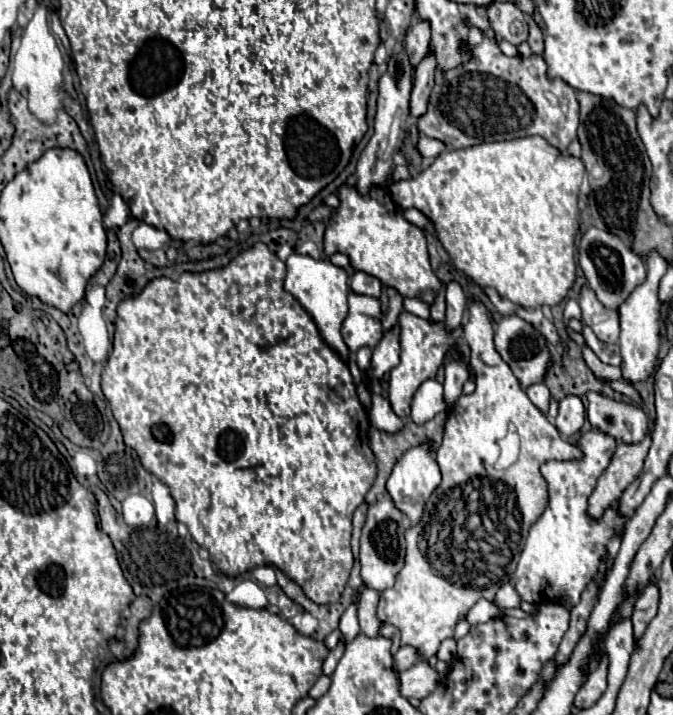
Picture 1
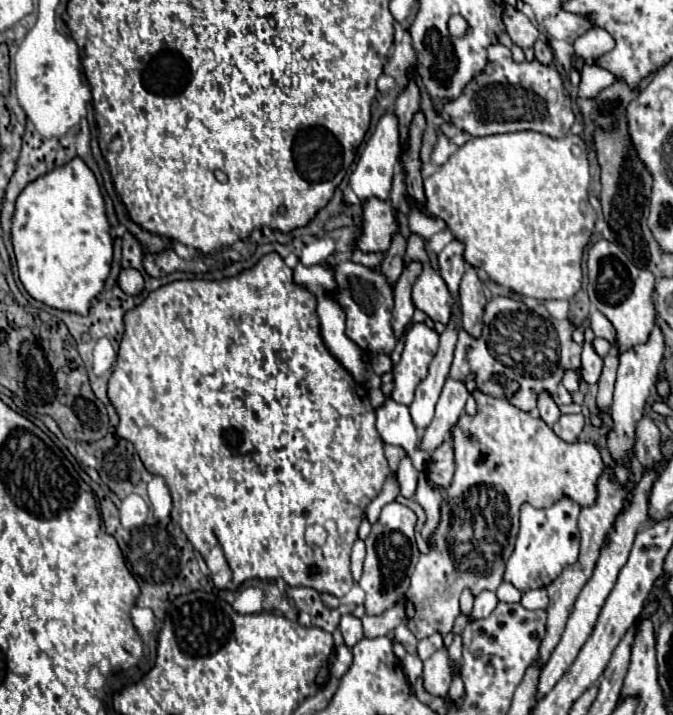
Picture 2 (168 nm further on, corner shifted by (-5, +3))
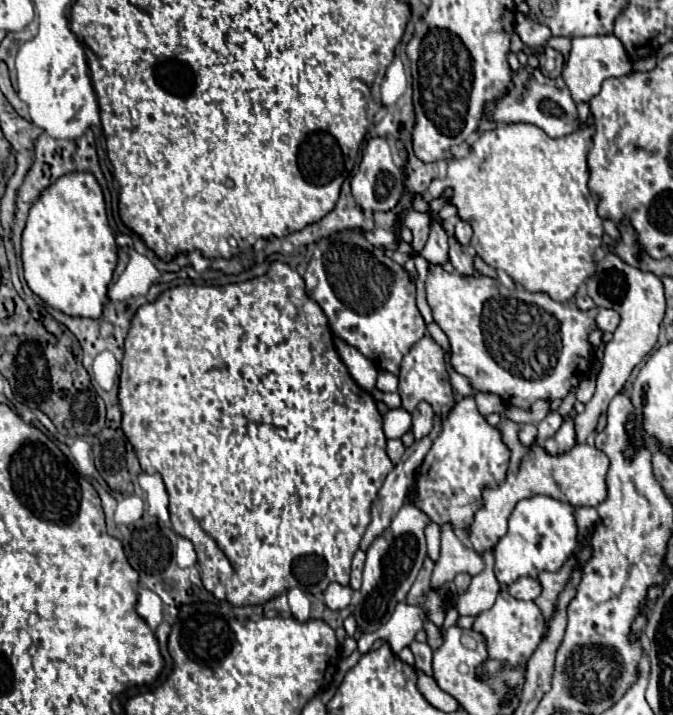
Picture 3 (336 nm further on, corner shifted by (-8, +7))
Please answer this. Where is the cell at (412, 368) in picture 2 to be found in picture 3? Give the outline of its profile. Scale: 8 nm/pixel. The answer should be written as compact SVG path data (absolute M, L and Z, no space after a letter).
M429 335L417 341L413 349L403 357L399 373L399 395L403 399L403 409L407 409L409 413L413 413L421 401L427 401L433 407L435 415L439 415L441 419L445 419L455 405L455 391L447 373L445 353Z

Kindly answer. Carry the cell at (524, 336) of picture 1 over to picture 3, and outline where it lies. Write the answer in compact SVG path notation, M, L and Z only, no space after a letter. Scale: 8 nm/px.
M435 267L435 273L431 269L425 281L425 289L427 303L433 311L433 319L449 337L451 363L455 371L469 377L477 391L499 395L505 407L529 409L537 399L563 399L591 371L593 347L587 341L587 337L593 329L597 329L597 307L581 311L573 301L557 303L547 293L507 289L499 283L499 279L483 275L447 273L443 267Z

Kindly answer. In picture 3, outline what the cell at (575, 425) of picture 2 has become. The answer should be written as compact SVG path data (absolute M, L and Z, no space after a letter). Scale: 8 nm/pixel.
M565 419L561 429L547 441L543 441L543 449L549 455L563 455L569 453L575 447L575 431L573 431L573 421Z

